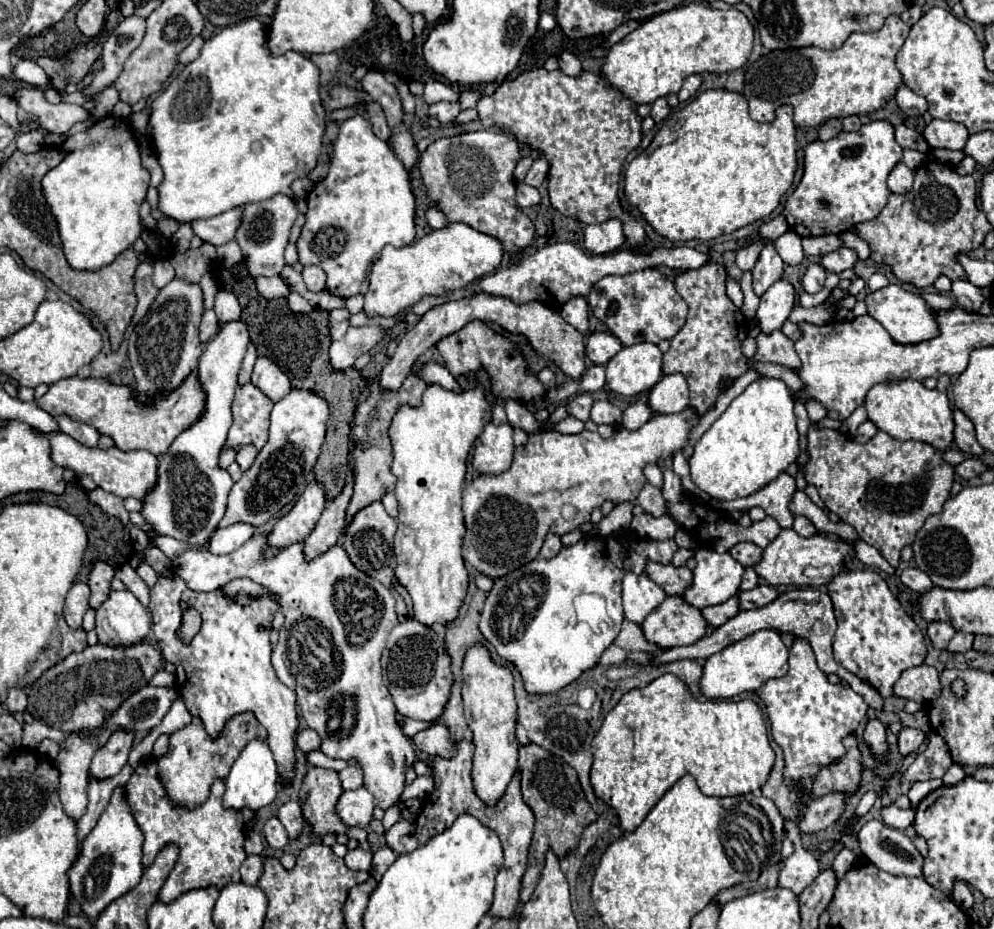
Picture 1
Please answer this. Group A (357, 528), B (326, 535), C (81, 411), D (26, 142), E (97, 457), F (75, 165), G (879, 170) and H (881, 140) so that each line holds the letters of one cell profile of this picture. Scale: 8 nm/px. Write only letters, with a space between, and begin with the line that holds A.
A
B
C
D
E
F
G H

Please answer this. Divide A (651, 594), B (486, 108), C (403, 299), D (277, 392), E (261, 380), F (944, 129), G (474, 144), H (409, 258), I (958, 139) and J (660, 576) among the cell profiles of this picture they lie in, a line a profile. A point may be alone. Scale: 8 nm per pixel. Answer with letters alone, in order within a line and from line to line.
A
B
C H
D E
F I
G
J

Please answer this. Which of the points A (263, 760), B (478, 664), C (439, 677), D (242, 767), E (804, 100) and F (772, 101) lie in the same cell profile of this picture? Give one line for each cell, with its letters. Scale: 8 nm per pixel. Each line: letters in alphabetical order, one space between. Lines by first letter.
A D
B
C
E F

